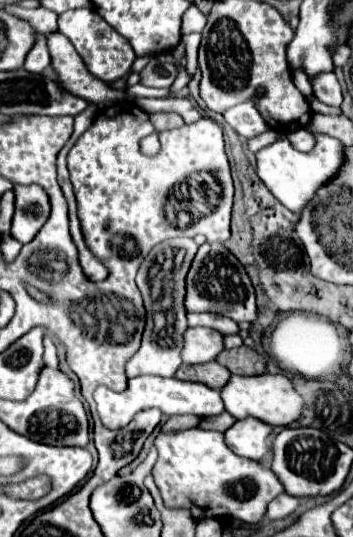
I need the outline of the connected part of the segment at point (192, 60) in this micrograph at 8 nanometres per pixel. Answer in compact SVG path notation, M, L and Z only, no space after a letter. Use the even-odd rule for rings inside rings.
M191 33L189 35L183 35L182 41L185 44L186 51L186 70L190 77L194 77L194 74L198 68L198 50L201 43L200 33Z

